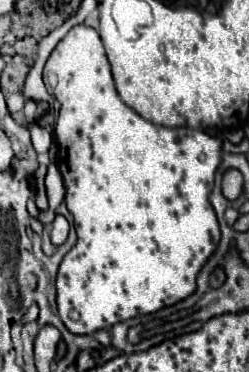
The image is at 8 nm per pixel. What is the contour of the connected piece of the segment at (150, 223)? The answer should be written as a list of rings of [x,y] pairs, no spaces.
[[[77,24],[77,28],[71,28],[67,32],[65,40],[61,40],[61,44],[57,44],[57,48],[51,52],[51,56],[45,64],[43,80],[45,80],[45,86],[47,86],[49,94],[53,94],[57,98],[57,102],[61,104],[59,116],[57,116],[57,122],[55,122],[54,136],[57,138],[55,142],[59,144],[59,150],[65,152],[65,158],[63,158],[65,164],[59,161],[57,166],[58,169],[67,168],[63,172],[65,204],[67,204],[67,210],[71,212],[71,216],[73,216],[73,226],[75,226],[75,232],[77,232],[77,244],[65,254],[65,258],[59,266],[59,274],[57,274],[57,306],[59,306],[59,316],[61,316],[63,324],[73,334],[93,334],[97,330],[111,328],[117,322],[125,322],[125,320],[135,318],[139,314],[153,314],[153,312],[157,312],[165,306],[173,306],[173,304],[185,300],[187,296],[191,296],[195,292],[197,274],[201,272],[201,268],[205,266],[205,262],[215,252],[215,248],[221,240],[219,222],[217,222],[215,210],[209,202],[209,194],[211,194],[211,188],[213,188],[213,182],[215,182],[215,172],[217,172],[217,166],[221,164],[221,144],[223,144],[221,136],[211,136],[205,130],[195,130],[195,128],[157,126],[157,124],[147,122],[145,118],[141,118],[137,112],[133,112],[119,98],[119,94],[115,90],[111,68],[109,68],[109,62],[107,62],[105,50],[103,50],[103,42],[101,42],[97,30],[93,30],[85,24]]]

